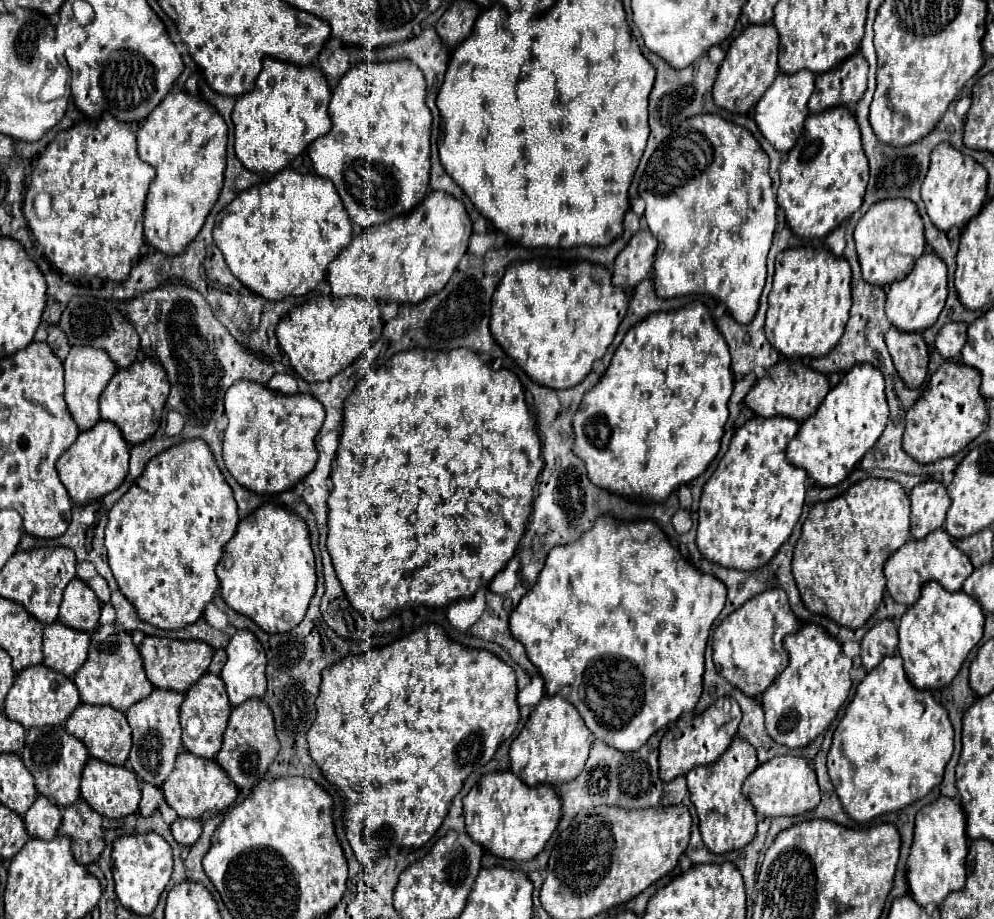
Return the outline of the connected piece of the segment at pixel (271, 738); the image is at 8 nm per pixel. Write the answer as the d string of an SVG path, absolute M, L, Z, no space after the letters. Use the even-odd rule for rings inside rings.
M249 700L241 708L233 708L227 730L223 734L223 746L217 752L217 764L237 784L237 788L253 788L263 780L269 764L279 752L279 740L275 736L275 722L269 706L263 700Z

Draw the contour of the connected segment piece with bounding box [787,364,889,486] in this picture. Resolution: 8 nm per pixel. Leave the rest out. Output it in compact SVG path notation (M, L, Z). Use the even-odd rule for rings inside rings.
M871 364L853 366L841 382L831 388L819 410L801 422L797 436L787 446L787 458L791 464L807 470L807 474L819 486L839 484L869 448L875 446L881 432L887 426L889 406L885 400L883 374Z

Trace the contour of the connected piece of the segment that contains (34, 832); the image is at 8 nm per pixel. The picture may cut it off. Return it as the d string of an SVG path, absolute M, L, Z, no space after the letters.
M37 796L35 804L27 810L25 814L25 826L29 836L35 838L43 838L43 840L51 840L61 826L61 808L57 808L57 804L45 796Z

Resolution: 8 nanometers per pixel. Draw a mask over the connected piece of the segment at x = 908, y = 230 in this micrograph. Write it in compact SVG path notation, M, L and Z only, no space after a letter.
M887 198L873 204L855 228L855 246L865 282L887 286L905 278L925 250L923 220L917 206L905 198Z

